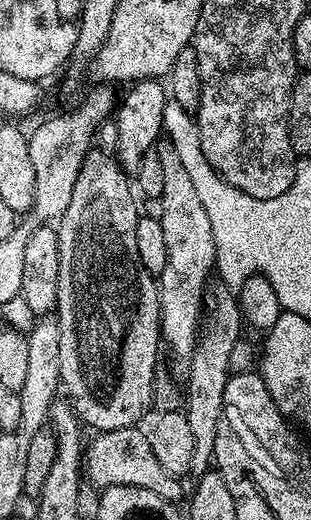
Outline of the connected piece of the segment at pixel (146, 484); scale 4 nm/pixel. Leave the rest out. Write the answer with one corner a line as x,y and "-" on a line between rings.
134,425
123,429
102,431
93,438
93,444
88,444
87,454
83,459
83,471
88,482
94,488
104,489
115,485
135,485
139,489
151,489
151,493
159,493
159,497
177,501
181,495
180,478
174,477
155,461
155,453
151,453
151,441
140,426

